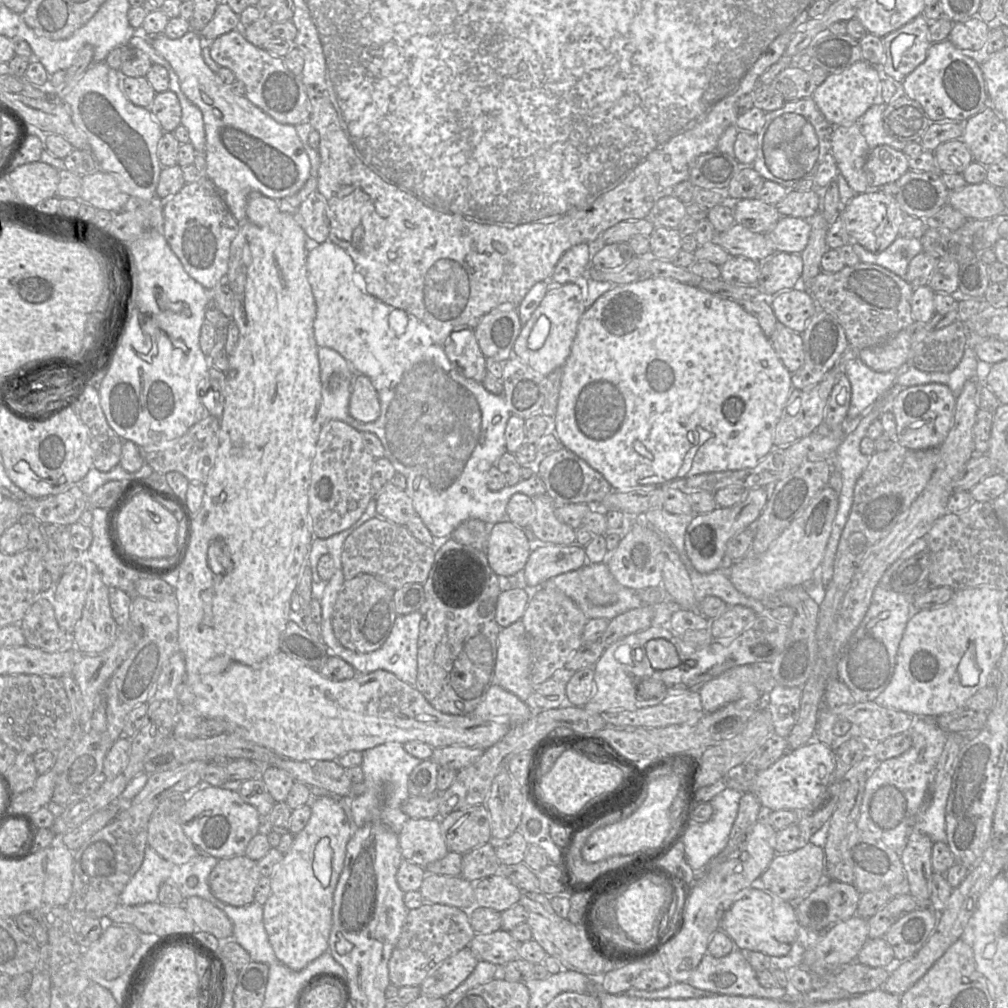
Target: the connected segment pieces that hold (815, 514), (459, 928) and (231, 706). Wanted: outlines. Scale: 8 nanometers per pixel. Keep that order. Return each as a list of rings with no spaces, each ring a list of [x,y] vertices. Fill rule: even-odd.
[[[826,485],[765,552],[759,556],[743,557],[731,565],[723,565],[720,569],[726,571],[738,591],[760,602],[783,588],[808,584],[823,560],[837,508],[838,494]]]
[[[435,903],[409,910],[388,962],[390,983],[397,987],[419,986],[430,972],[465,948],[475,935],[468,910]]]
[[[281,651],[257,664],[232,662],[218,673],[204,674],[195,683],[189,684],[187,680],[186,674],[178,695],[181,706],[193,706],[205,719],[221,718],[228,724],[228,733],[296,761],[337,761],[349,751],[363,752],[388,742],[404,744],[413,740],[426,743],[434,749],[460,745],[486,750],[499,742],[512,728],[509,724],[486,721],[472,715],[440,712],[414,686],[388,671],[376,670],[356,674],[347,680],[331,681]]]

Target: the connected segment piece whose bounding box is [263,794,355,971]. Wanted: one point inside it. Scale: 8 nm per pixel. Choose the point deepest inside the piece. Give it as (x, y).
(297, 916)

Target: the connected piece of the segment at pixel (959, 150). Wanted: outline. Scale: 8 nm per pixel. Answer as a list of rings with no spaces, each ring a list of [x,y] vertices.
[[[961,139],[940,144],[933,151],[939,170],[946,173],[962,173],[974,160]]]

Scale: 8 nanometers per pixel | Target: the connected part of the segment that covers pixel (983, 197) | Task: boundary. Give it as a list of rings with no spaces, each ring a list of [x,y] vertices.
[[[987,181],[951,191],[948,204],[969,220],[991,218],[1006,211],[1000,189]]]

